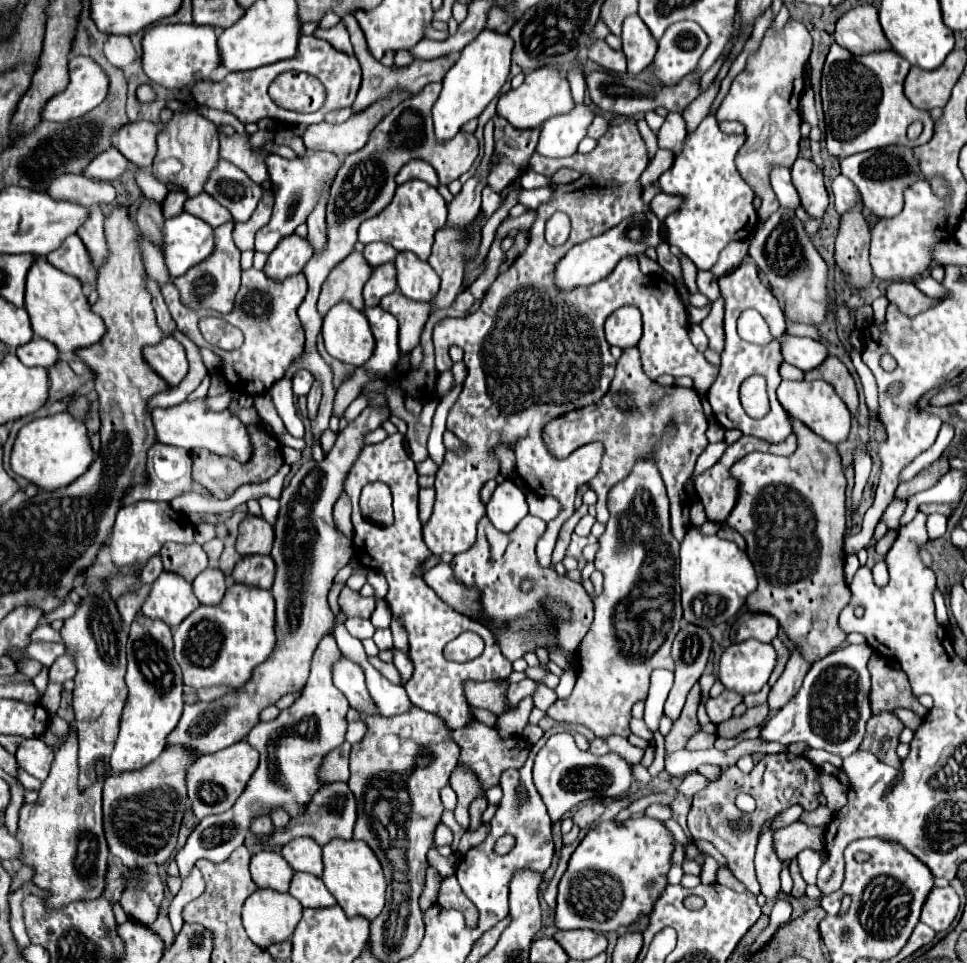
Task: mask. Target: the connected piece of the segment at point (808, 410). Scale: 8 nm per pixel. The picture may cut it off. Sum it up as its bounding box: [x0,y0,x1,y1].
[778,380,850,444]

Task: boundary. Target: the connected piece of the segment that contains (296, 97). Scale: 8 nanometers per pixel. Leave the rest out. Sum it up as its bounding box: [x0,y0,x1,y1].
[270,72,326,112]

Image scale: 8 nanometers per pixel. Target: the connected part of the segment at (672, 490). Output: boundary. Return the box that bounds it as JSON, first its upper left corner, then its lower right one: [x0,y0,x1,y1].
[544,348,708,540]

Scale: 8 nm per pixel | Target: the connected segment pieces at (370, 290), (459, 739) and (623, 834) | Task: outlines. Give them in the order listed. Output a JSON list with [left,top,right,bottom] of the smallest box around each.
[[364,262,396,306],[452,720,530,790],[554,816,674,934]]

